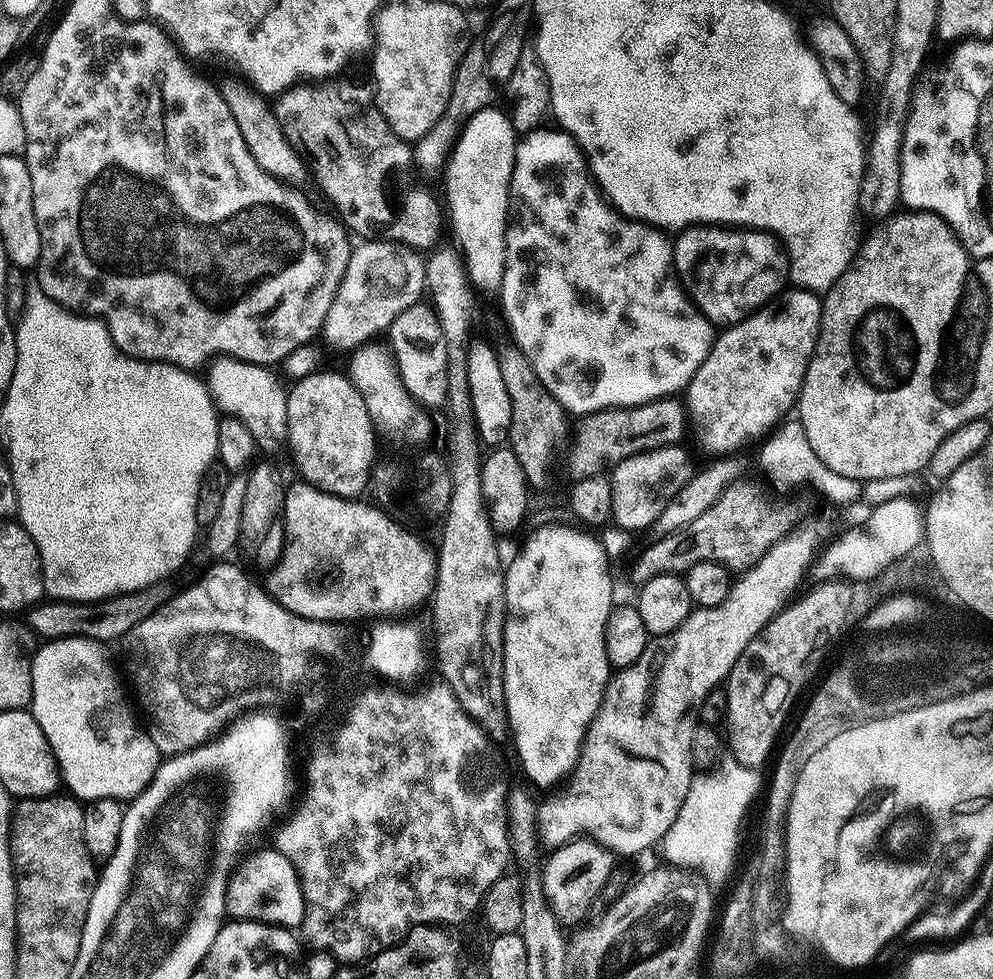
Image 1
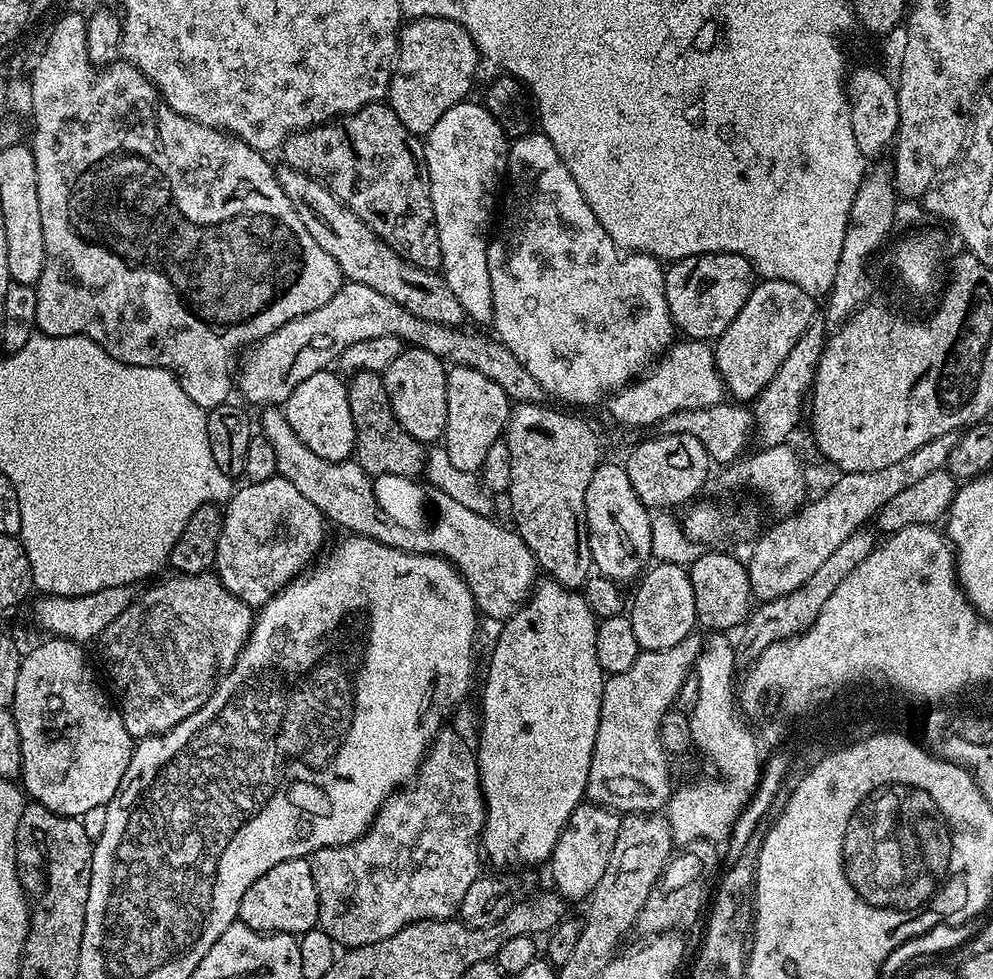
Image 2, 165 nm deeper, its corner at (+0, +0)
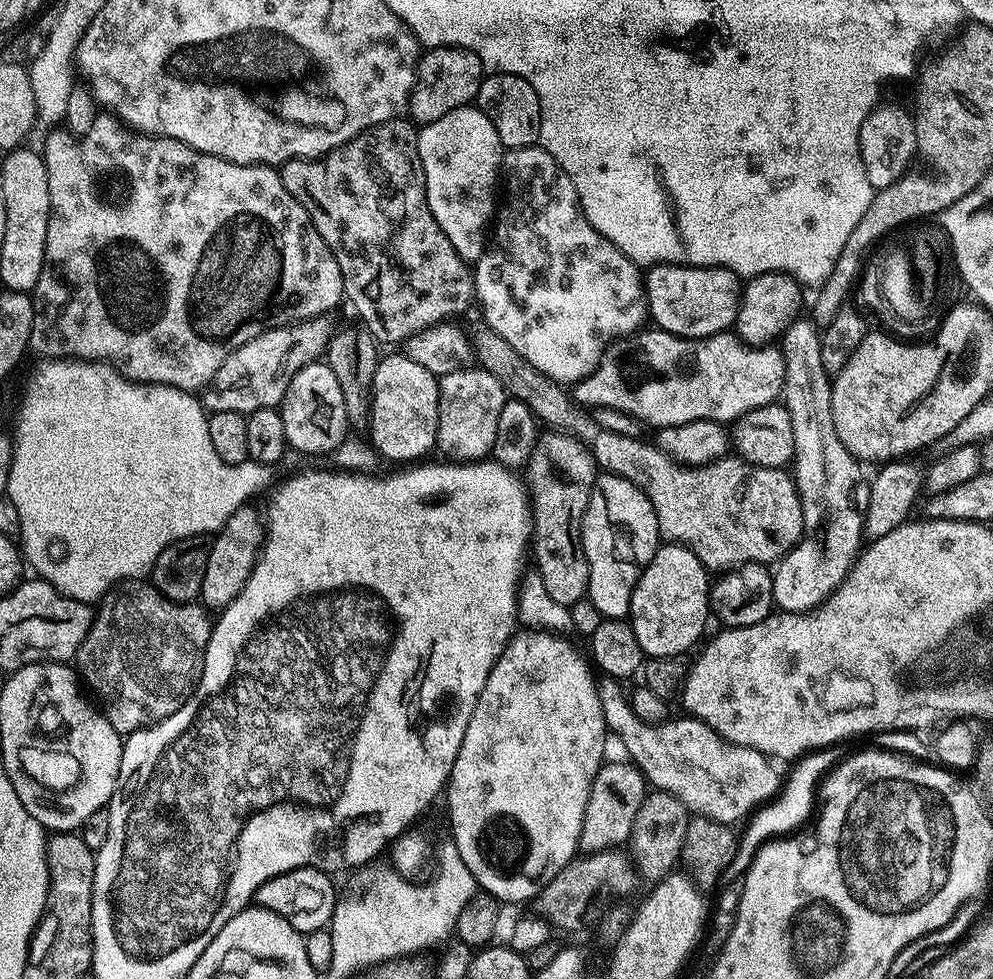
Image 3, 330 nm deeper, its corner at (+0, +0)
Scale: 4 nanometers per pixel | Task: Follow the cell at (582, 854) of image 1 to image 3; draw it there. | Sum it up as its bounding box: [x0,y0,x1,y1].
[579,762,646,853]

